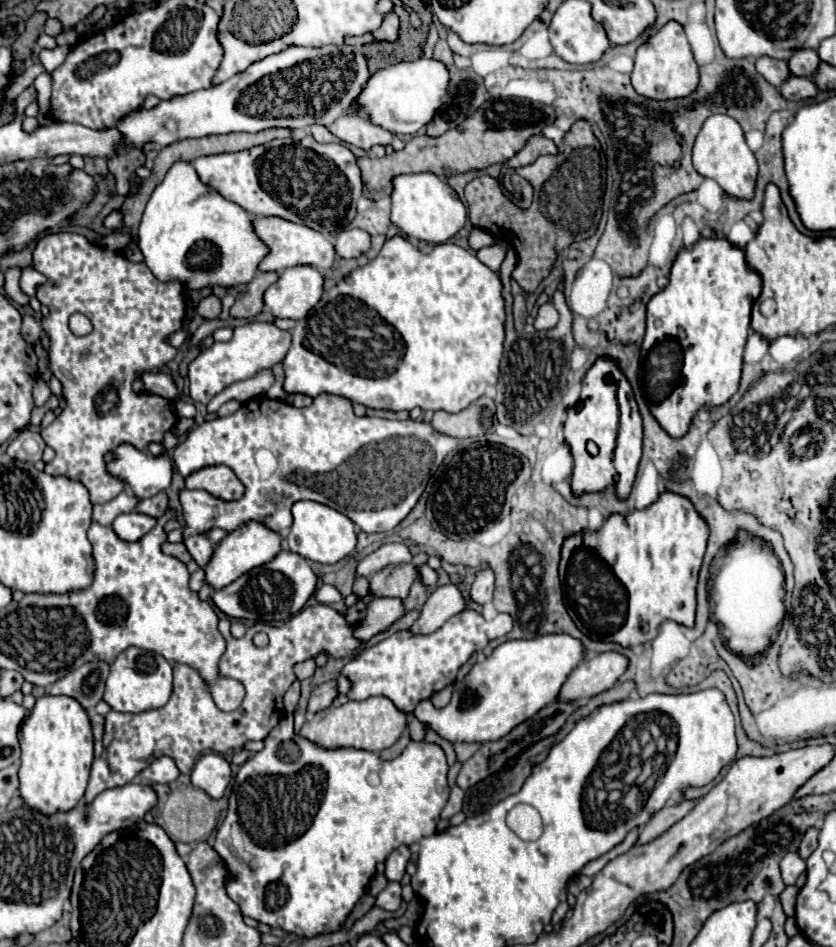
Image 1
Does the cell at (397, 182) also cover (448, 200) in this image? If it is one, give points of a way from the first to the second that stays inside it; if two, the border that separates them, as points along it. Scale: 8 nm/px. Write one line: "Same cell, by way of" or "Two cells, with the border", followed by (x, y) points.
Same cell, by way of (421, 197)

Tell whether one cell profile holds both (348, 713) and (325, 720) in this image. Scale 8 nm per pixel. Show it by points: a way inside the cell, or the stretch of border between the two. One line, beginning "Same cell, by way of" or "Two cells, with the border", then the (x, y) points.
Same cell, by way of (337, 719)

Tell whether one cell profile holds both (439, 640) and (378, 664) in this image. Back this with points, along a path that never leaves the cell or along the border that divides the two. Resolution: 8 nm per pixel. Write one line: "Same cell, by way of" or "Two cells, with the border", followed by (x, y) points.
Same cell, by way of (397, 657), (389, 667)

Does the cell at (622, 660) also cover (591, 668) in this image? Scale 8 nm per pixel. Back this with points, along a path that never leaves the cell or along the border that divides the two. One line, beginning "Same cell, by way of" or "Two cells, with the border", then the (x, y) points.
Same cell, by way of (604, 663)

